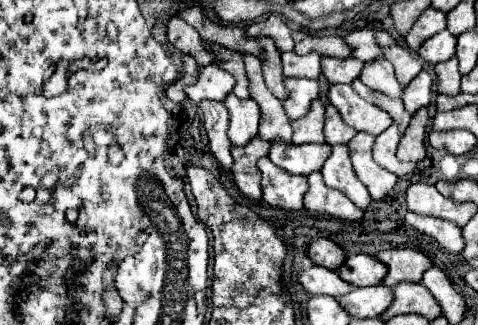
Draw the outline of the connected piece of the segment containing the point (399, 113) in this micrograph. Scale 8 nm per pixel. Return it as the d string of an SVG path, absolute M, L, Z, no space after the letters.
M357 78L355 82L351 82L351 86L353 86L353 90L355 90L361 98L365 98L367 102L377 104L379 108L383 108L385 112L389 112L389 116L397 122L397 126L399 126L399 132L401 132L401 134L407 130L409 120L411 120L411 114L407 114L407 110L405 110L405 106L403 106L401 98L391 98L391 96L387 96L387 94L375 92L375 90L367 88L359 78Z

